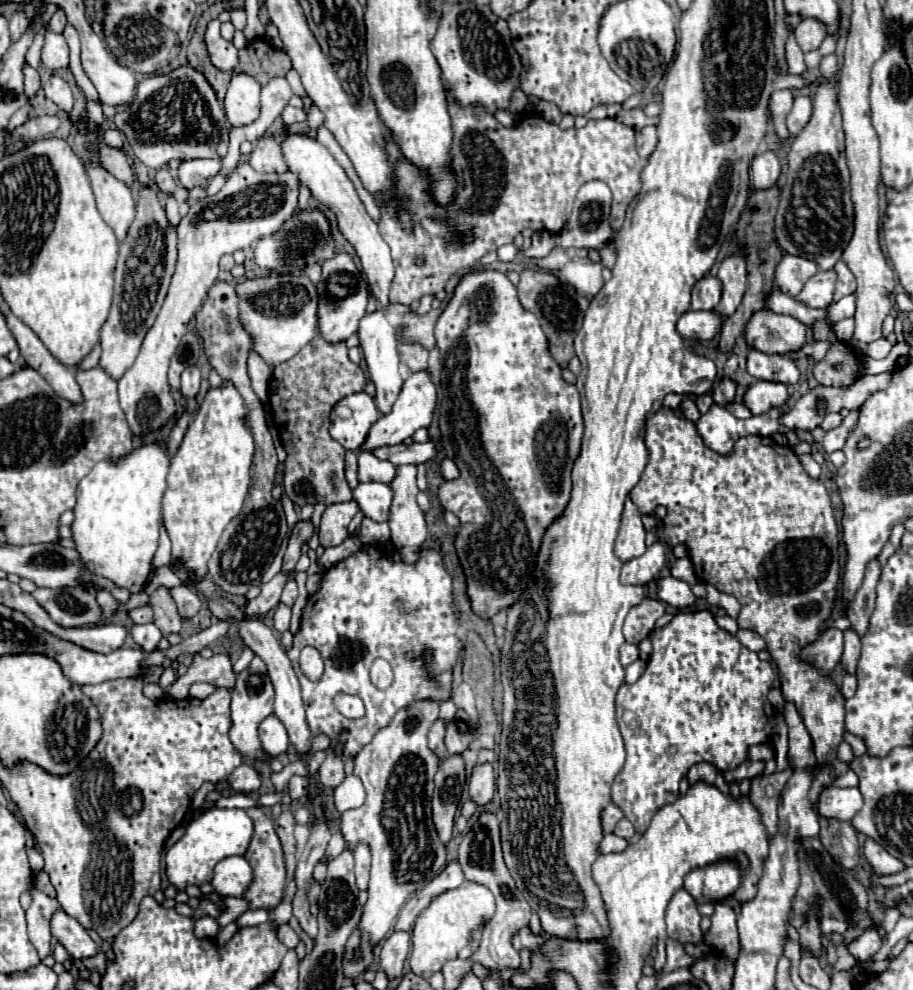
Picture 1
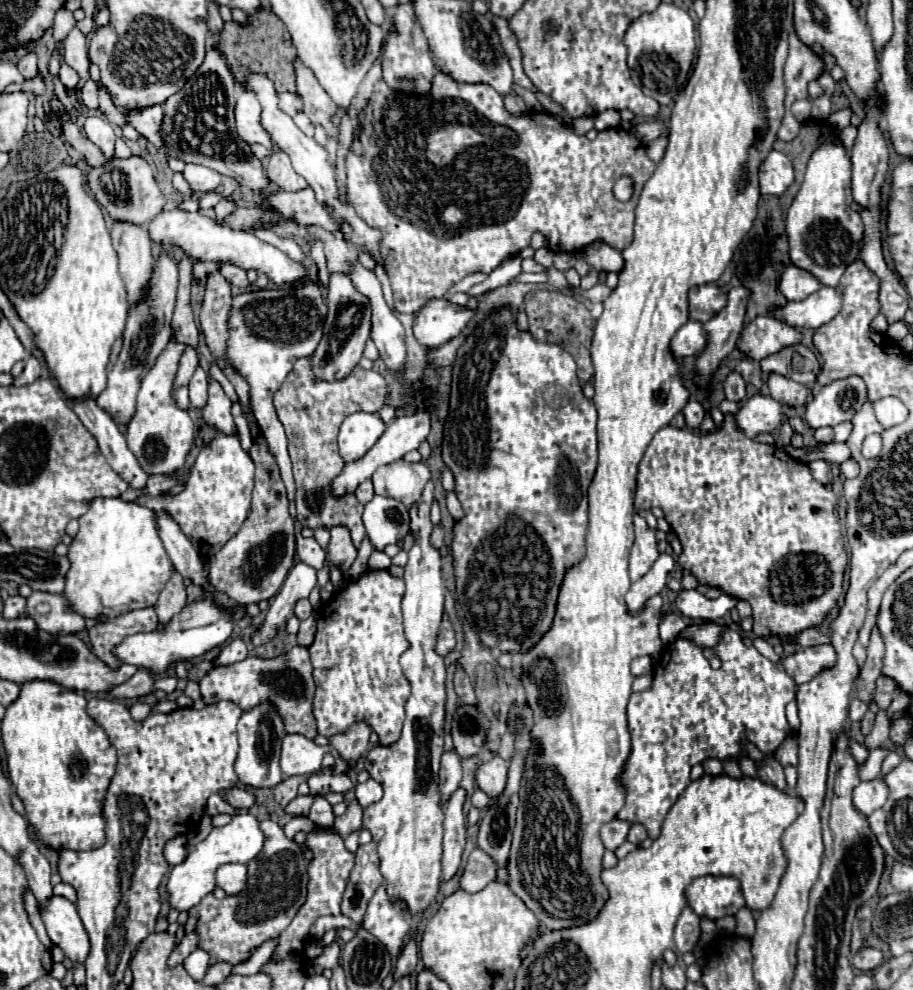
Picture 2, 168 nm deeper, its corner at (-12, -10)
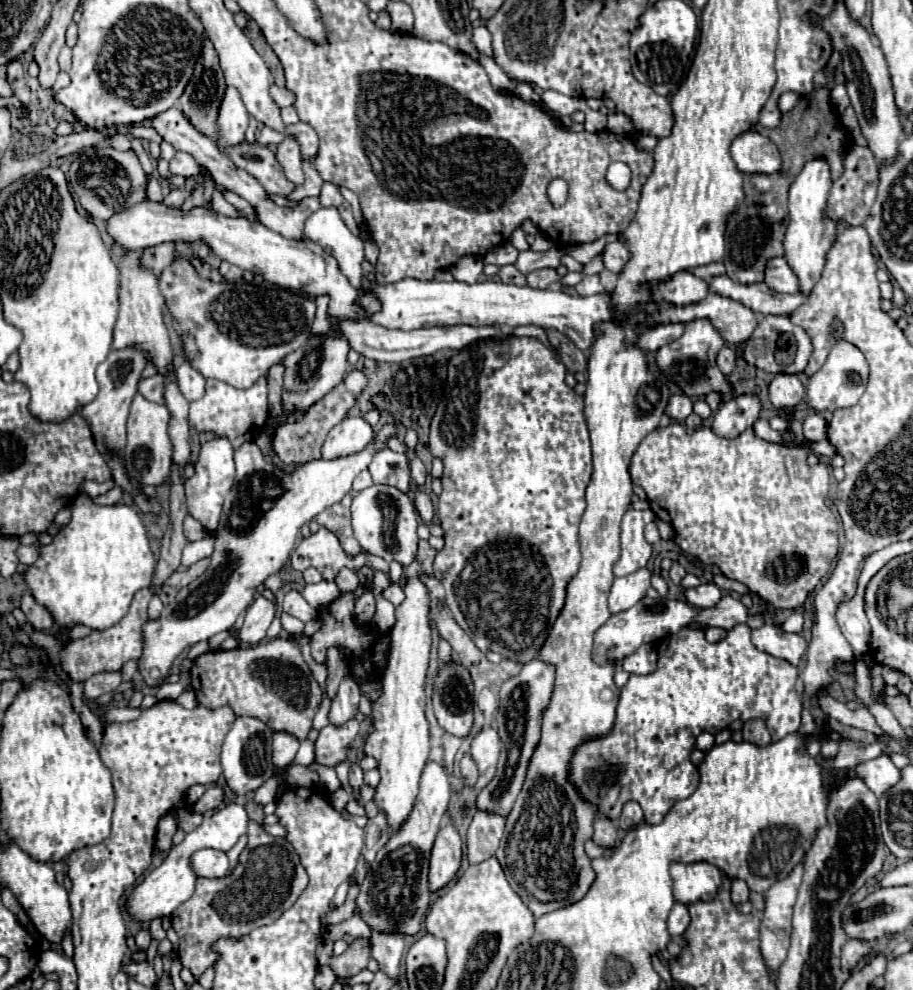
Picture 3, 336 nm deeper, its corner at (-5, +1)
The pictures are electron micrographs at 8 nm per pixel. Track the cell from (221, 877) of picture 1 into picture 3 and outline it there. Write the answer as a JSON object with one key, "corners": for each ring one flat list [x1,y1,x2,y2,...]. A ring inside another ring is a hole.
{"corners":[[201,849,193,853,193,871,197,877,225,877,229,871,229,859,223,851]]}

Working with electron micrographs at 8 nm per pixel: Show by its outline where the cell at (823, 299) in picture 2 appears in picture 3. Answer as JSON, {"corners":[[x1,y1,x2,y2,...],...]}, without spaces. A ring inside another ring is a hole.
{"corners":[[727,275,713,277,709,281,709,291,725,295,737,303,745,303,745,307,757,311,757,315,791,315,801,303,807,301,803,293,783,295,769,289,765,283,753,283,753,285,733,283]]}

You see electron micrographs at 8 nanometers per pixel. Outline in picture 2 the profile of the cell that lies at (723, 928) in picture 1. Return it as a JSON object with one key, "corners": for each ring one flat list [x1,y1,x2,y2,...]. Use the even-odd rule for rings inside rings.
{"corners":[[740,908,736,912,736,930,734,930,734,934,740,936,740,938,752,938,754,918,752,918,752,912,748,908]]}

